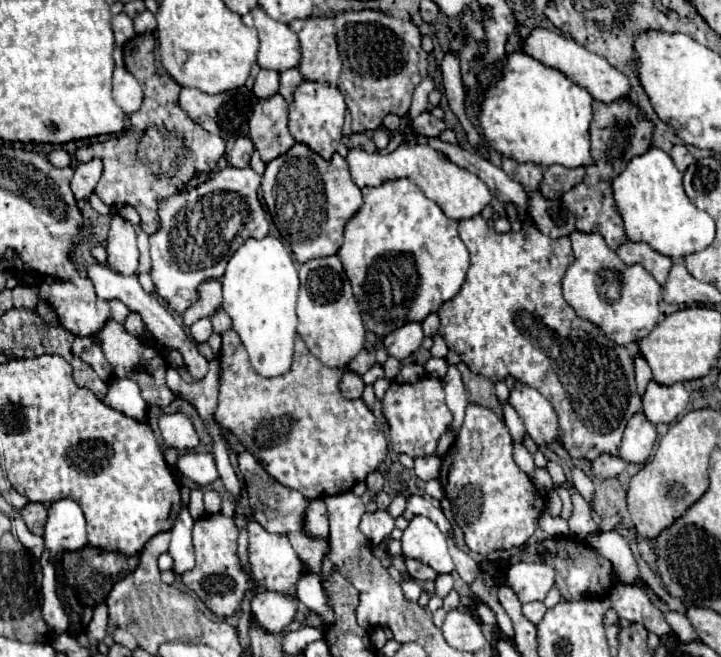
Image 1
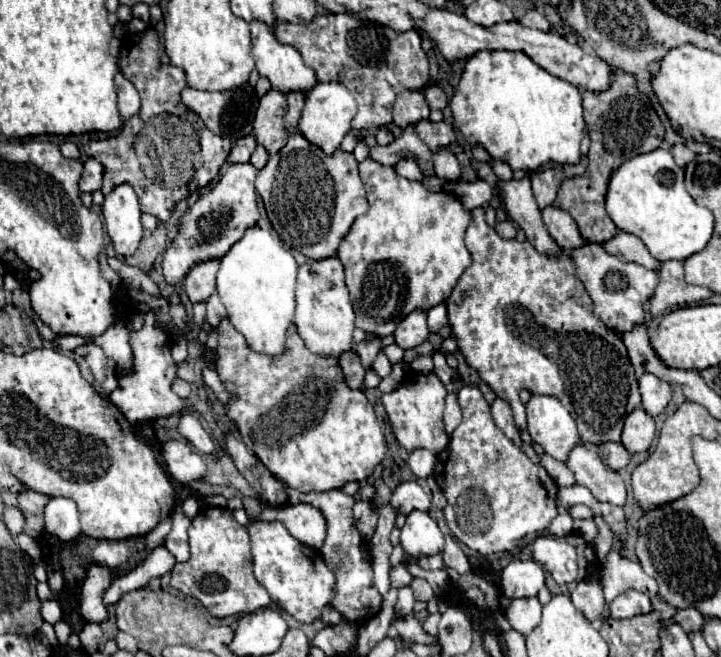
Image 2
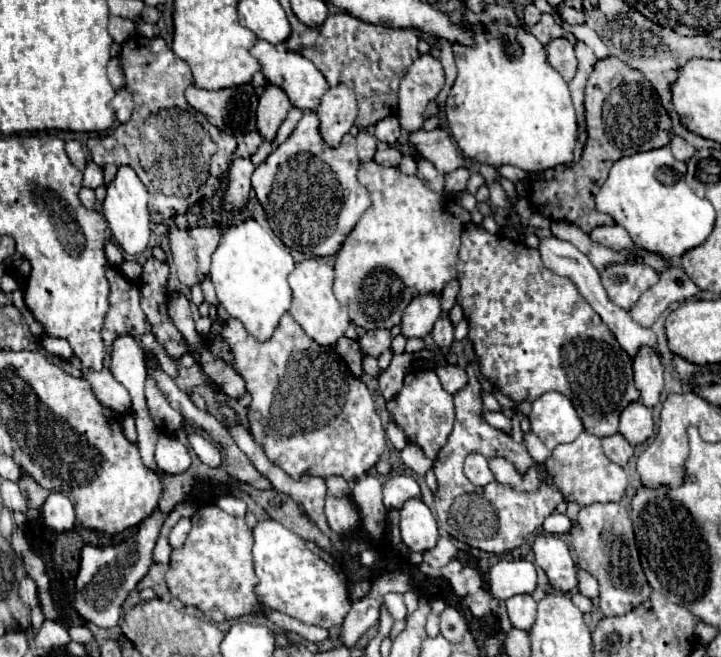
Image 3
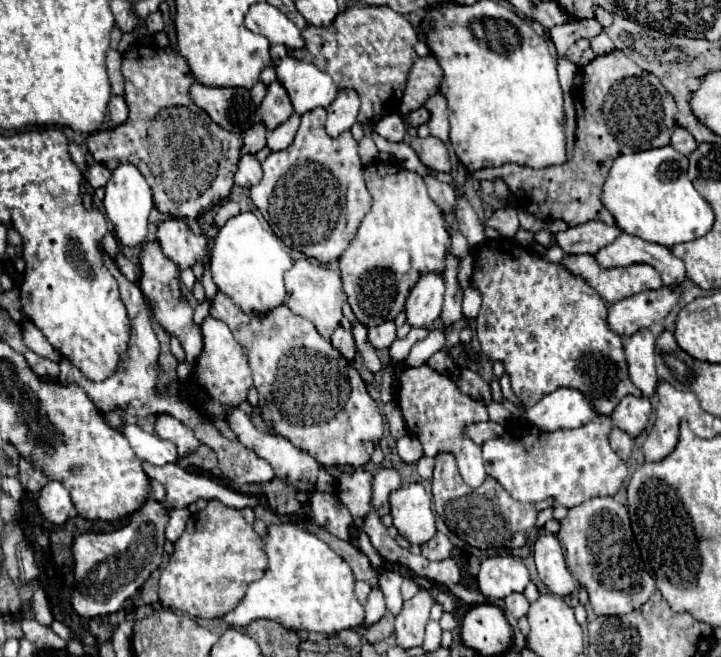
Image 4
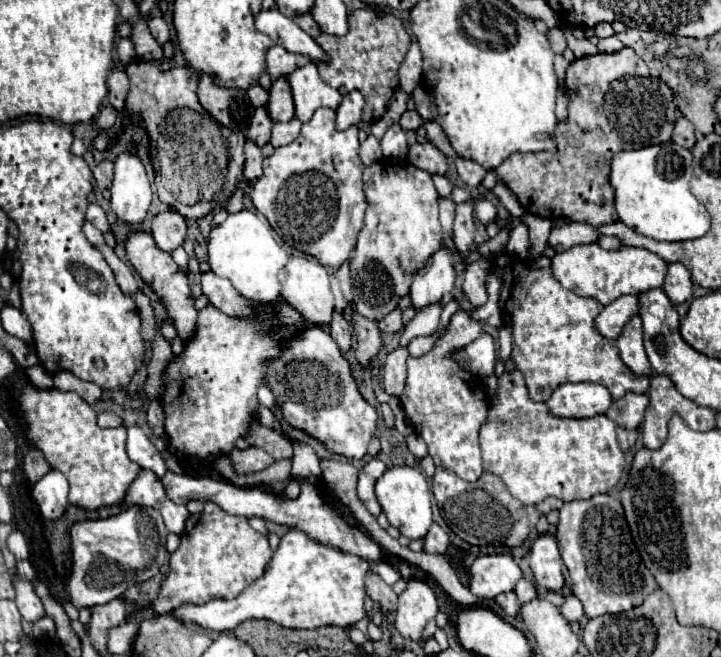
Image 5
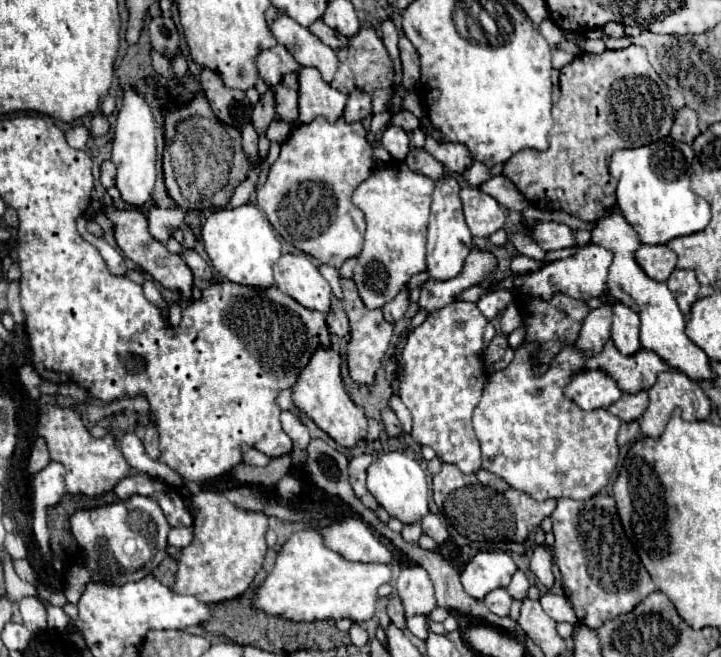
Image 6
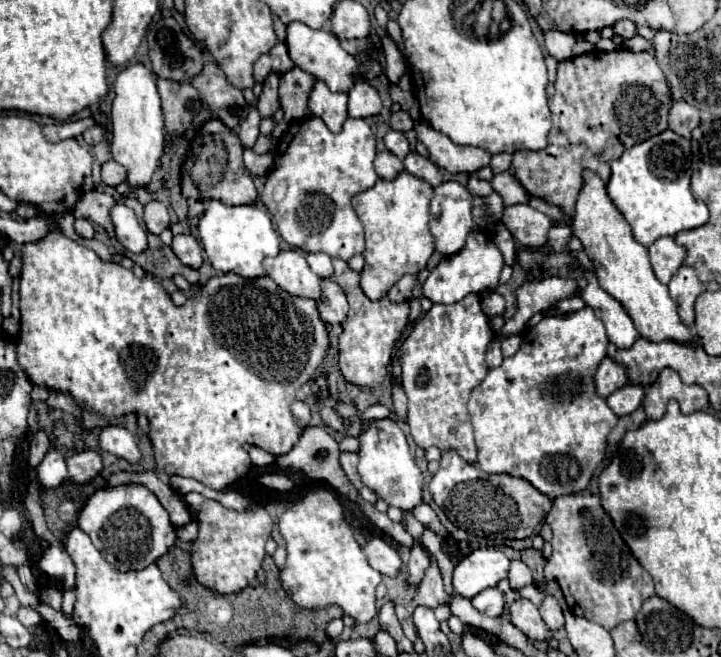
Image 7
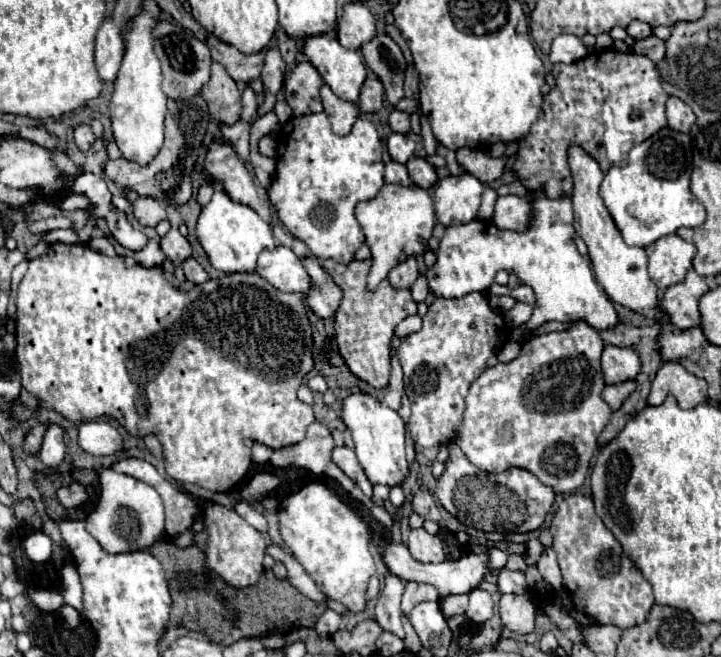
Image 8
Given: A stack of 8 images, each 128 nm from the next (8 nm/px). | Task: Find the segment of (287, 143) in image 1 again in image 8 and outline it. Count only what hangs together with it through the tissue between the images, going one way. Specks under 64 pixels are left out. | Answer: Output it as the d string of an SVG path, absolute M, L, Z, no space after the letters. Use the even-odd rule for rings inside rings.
M310 62L296 64L290 76L284 82L286 102L290 104L294 116L304 116L312 112L322 112L320 100L320 86L324 84L322 76Z

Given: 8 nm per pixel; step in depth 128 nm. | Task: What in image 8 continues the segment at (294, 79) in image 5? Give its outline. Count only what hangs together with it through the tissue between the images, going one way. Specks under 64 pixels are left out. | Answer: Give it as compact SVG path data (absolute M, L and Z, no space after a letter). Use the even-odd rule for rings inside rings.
M326 84L322 86L320 90L322 94L322 104L324 104L324 112L328 114L330 118L330 124L332 124L332 130L338 134L338 136L346 136L356 118L358 118L358 108L354 104L348 104L346 100L340 100Z

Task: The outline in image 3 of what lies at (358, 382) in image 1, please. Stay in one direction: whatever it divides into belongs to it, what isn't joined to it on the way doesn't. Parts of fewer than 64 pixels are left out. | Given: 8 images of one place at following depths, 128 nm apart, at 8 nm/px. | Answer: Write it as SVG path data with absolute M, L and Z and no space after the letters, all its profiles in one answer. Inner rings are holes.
M342 336L336 342L334 348L346 360L348 368L352 370L352 374L354 376L360 376L362 374L362 350L360 350L360 344L356 340L350 340L348 336Z

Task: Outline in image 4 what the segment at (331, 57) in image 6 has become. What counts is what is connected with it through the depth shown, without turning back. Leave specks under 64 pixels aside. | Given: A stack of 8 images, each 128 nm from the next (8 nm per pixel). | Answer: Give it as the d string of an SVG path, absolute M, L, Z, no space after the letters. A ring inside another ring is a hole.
M258 2L250 8L246 20L246 28L262 34L270 40L270 44L284 44L288 48L304 48L304 38L298 26L286 18L278 8L268 2Z

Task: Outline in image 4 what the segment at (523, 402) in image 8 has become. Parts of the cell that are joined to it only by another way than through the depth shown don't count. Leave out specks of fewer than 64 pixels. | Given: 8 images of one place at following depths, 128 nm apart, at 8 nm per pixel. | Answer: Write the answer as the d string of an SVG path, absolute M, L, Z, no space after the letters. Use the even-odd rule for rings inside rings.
M662 286L660 290L624 298L608 308L606 324L618 336L632 336L640 328L660 324L678 304L680 296L682 292L678 288ZM596 416L596 420L576 430L562 428L556 432L544 432L538 426L530 424L528 420L518 418L516 422L506 426L506 432L502 436L486 440L482 444L484 468L486 474L496 478L504 486L504 490L518 502L540 502L546 498L554 498L556 504L572 508L594 496L614 496L622 486L622 482L626 480L626 464L618 454L614 454L610 446L608 440L610 430L612 430L610 416Z

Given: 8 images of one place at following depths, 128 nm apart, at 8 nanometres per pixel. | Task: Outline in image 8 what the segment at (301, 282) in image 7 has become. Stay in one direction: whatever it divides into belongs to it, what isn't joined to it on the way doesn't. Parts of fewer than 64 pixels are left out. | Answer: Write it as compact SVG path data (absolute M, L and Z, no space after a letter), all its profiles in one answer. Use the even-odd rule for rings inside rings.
M276 246L274 250L260 252L256 274L260 274L282 292L306 294L310 288L310 276L304 270L302 260L286 246Z

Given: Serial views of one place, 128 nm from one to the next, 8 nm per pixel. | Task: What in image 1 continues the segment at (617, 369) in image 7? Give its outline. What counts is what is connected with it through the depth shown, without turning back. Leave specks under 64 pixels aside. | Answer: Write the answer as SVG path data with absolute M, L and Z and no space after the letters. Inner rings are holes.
M516 382L516 388L510 392L510 404L522 418L526 432L538 446L548 446L560 440L556 410L536 388ZM572 466L572 468L570 468L570 476L572 476L572 482L574 482L576 490L584 496L584 500L586 500L588 504L592 504L592 502L594 502L594 496L596 496L592 476L590 476L586 470L582 470L580 466Z

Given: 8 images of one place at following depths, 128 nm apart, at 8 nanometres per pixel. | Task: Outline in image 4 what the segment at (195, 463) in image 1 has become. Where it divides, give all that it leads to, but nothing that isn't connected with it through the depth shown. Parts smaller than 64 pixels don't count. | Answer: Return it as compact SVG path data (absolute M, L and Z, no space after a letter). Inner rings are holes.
M126 424L122 428L124 436L130 440L136 456L142 462L150 462L154 466L164 466L168 462L176 462L176 446L168 444L168 440L160 440L156 434L142 430L136 424Z

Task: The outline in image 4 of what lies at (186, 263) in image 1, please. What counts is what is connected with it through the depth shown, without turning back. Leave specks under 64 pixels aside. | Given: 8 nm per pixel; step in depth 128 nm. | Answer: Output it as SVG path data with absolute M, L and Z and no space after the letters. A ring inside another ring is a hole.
M244 154L238 164L238 172L234 176L234 184L238 186L254 186L262 180L262 168L254 154Z

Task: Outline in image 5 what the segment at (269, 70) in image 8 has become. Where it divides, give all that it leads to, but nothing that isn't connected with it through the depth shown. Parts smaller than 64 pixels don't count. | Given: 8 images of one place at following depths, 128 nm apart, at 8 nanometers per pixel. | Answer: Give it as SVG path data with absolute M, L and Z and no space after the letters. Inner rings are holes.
M266 106L258 108L252 122L250 122L250 128L248 128L248 138L254 140L258 146L264 146L268 140L270 140L270 130L272 130L272 120L268 116L268 110Z

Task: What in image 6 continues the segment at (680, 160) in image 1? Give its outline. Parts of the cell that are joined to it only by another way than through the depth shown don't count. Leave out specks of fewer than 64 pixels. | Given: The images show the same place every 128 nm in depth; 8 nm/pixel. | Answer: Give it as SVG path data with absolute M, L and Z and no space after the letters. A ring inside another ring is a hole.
M682 106L674 118L674 126L672 126L672 132L670 136L674 140L680 140L680 142L686 142L686 144L692 144L692 140L700 134L700 128L698 128L698 114L688 108L688 106Z

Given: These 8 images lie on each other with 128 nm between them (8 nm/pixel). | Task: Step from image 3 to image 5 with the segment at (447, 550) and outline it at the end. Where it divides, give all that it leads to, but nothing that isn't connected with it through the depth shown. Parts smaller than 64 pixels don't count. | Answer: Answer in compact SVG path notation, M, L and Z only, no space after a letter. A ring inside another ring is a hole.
M432 524L428 534L426 534L426 544L424 544L424 550L426 552L432 552L432 554L444 554L446 548L448 548L448 534L438 526L438 524Z

